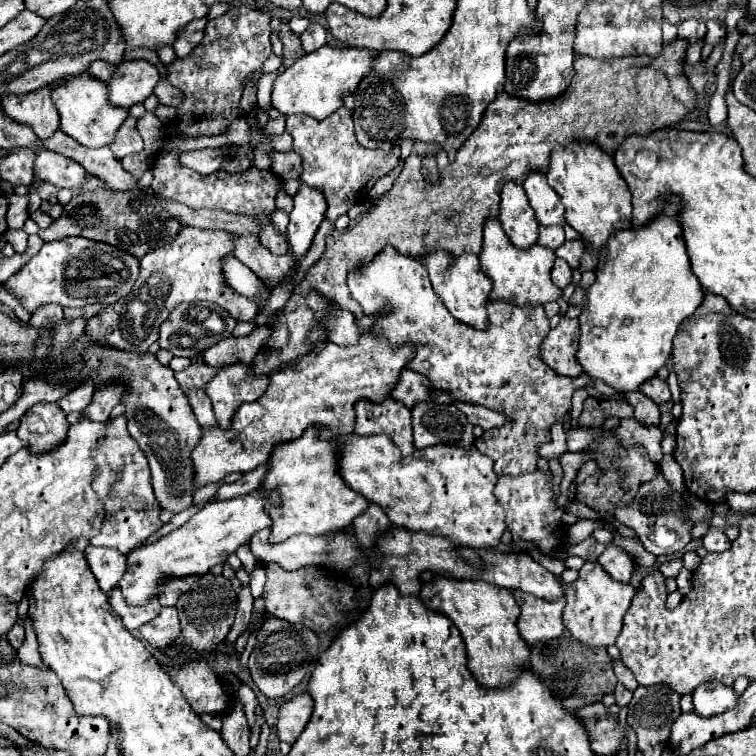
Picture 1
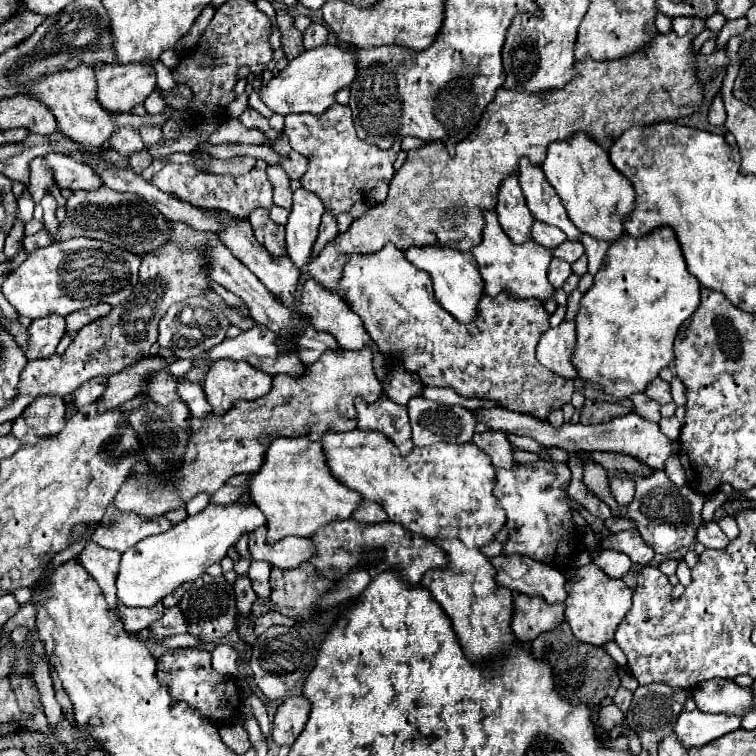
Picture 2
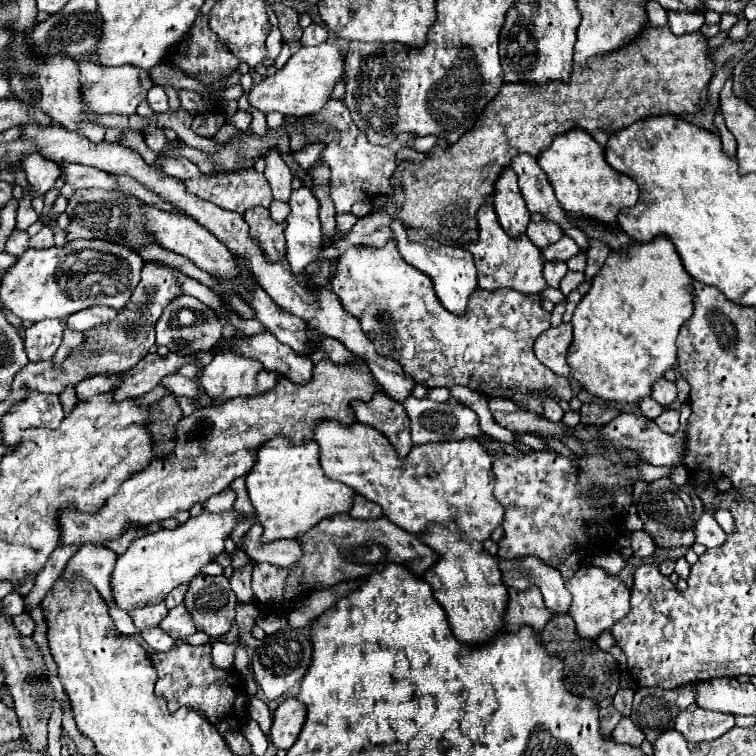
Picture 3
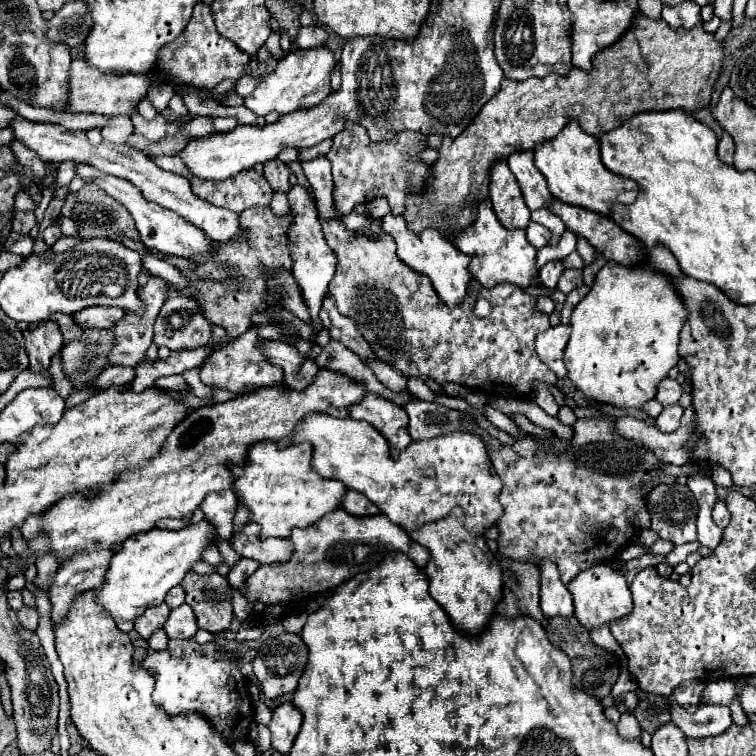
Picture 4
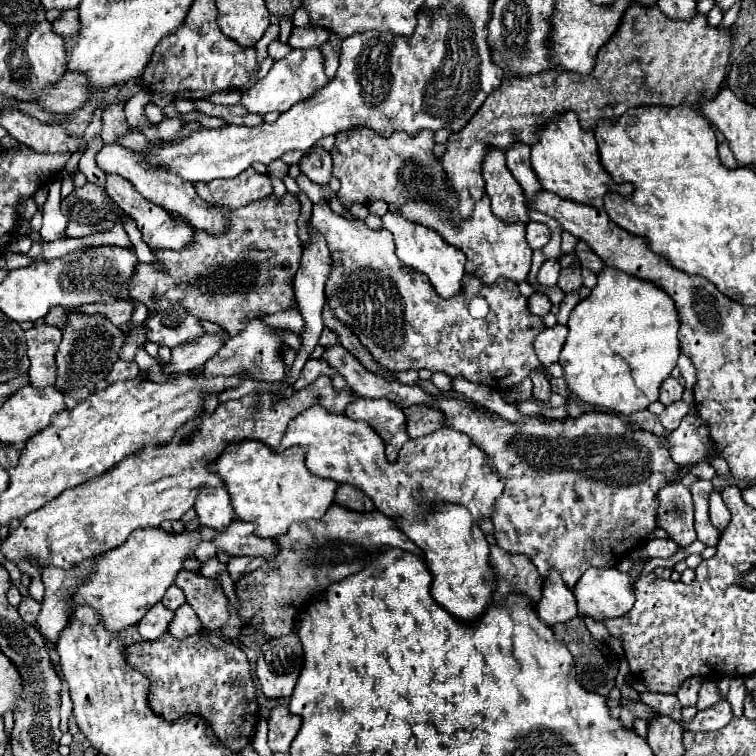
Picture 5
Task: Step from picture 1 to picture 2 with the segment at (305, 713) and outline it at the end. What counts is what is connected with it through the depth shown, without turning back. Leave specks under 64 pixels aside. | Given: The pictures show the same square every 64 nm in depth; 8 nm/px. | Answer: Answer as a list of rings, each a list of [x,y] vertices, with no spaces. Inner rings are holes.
[[[304,696],[286,698],[274,716],[272,722],[272,738],[278,746],[294,744],[300,732],[304,730],[310,714],[310,702]]]

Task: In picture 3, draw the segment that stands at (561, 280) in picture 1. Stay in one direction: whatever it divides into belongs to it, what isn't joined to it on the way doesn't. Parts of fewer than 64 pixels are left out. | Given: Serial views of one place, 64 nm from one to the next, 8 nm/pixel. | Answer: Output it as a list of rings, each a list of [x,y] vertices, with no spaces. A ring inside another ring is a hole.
[[[546,262],[546,266],[544,266],[544,278],[552,288],[560,286],[560,280],[564,278],[566,272],[568,272],[566,262]]]

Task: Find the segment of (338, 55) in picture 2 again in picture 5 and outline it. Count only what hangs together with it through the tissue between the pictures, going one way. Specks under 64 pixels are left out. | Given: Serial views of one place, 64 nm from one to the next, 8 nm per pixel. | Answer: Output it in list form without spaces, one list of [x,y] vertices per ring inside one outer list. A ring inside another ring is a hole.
[[[320,48],[290,50],[288,58],[274,62],[274,66],[266,74],[266,78],[256,82],[256,86],[250,88],[250,92],[242,94],[242,106],[248,112],[256,112],[256,114],[262,114],[262,116],[268,114],[268,112],[286,112],[294,104],[312,98],[314,92],[324,88],[328,82],[330,80],[324,74],[324,54],[322,54]]]

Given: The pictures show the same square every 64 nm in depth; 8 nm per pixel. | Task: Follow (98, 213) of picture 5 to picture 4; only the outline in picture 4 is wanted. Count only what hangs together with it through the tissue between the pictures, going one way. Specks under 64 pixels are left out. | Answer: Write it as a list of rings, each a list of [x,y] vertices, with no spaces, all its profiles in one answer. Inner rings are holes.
[[[86,184],[82,190],[78,190],[76,194],[68,194],[66,204],[62,208],[62,214],[72,218],[78,226],[78,238],[112,238],[112,240],[140,240],[140,232],[136,230],[134,218],[130,216],[130,212],[124,208],[124,204],[120,204],[118,200],[114,200],[112,196],[108,196],[104,190]]]

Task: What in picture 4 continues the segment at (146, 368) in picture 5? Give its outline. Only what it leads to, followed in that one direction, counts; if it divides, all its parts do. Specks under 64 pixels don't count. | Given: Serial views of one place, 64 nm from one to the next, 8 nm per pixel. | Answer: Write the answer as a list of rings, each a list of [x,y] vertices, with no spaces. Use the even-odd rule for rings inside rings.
[[[182,375],[160,377],[156,380],[155,386],[172,392],[178,392],[178,390],[182,392],[182,390],[190,388],[190,386],[186,384],[186,380],[184,380]]]

